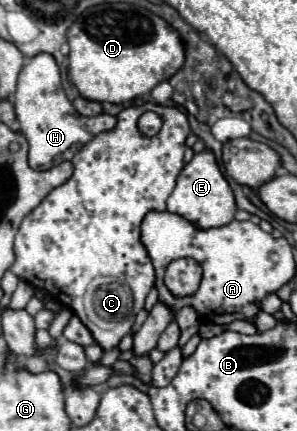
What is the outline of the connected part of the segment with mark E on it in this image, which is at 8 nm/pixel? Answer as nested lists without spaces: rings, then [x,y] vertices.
[[[204,149],[196,153],[190,163],[184,165],[184,169],[176,179],[176,187],[168,197],[168,211],[182,215],[188,221],[194,221],[194,225],[202,225],[202,229],[228,225],[234,219],[234,213],[236,213],[234,195],[216,163],[214,151]]]

